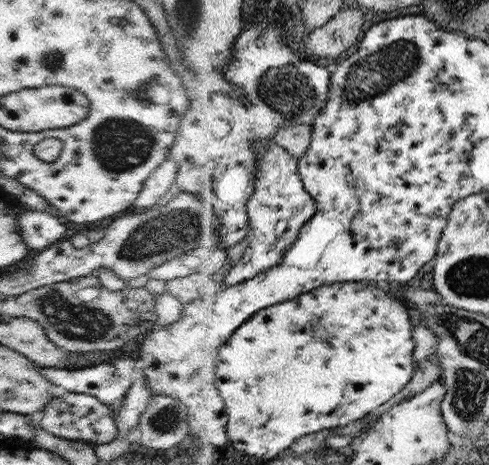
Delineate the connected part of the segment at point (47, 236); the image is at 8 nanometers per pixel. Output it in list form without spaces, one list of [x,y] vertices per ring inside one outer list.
[[[24,206],[22,215],[18,213],[17,215],[22,242],[25,242],[30,248],[43,251],[51,244],[65,238],[64,220],[52,216],[51,213]]]

